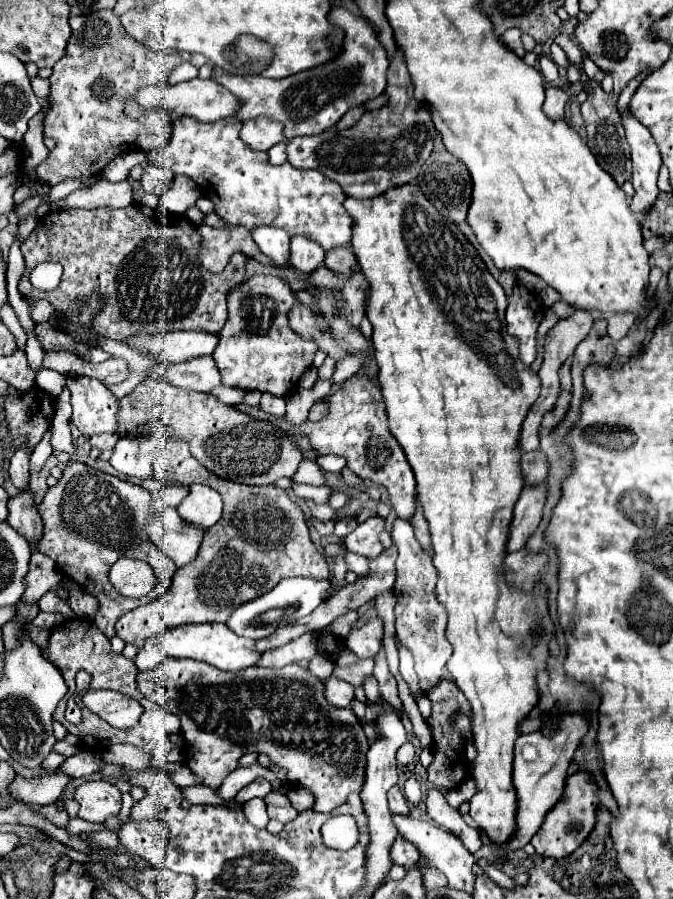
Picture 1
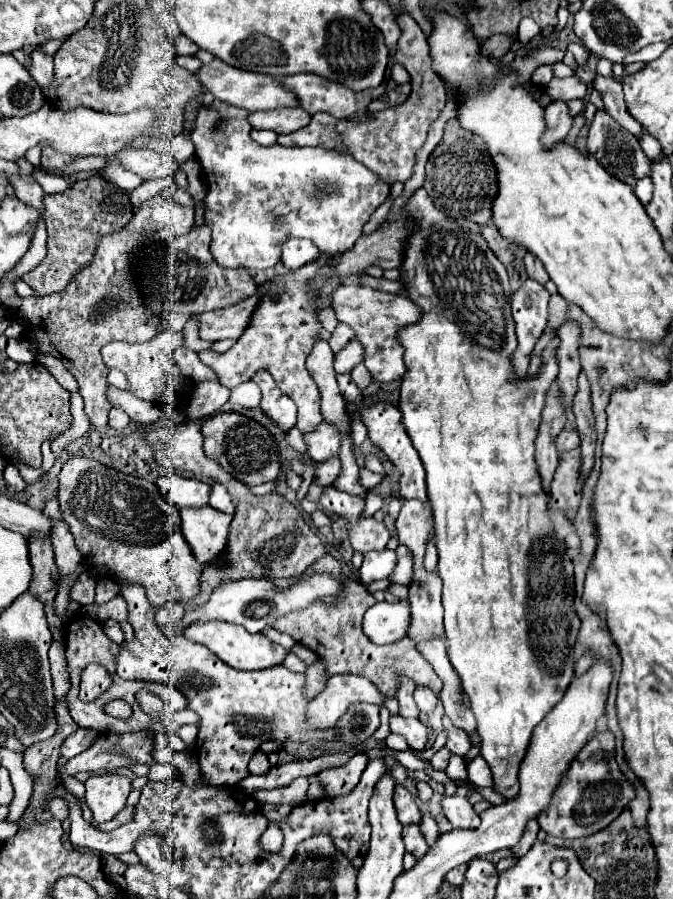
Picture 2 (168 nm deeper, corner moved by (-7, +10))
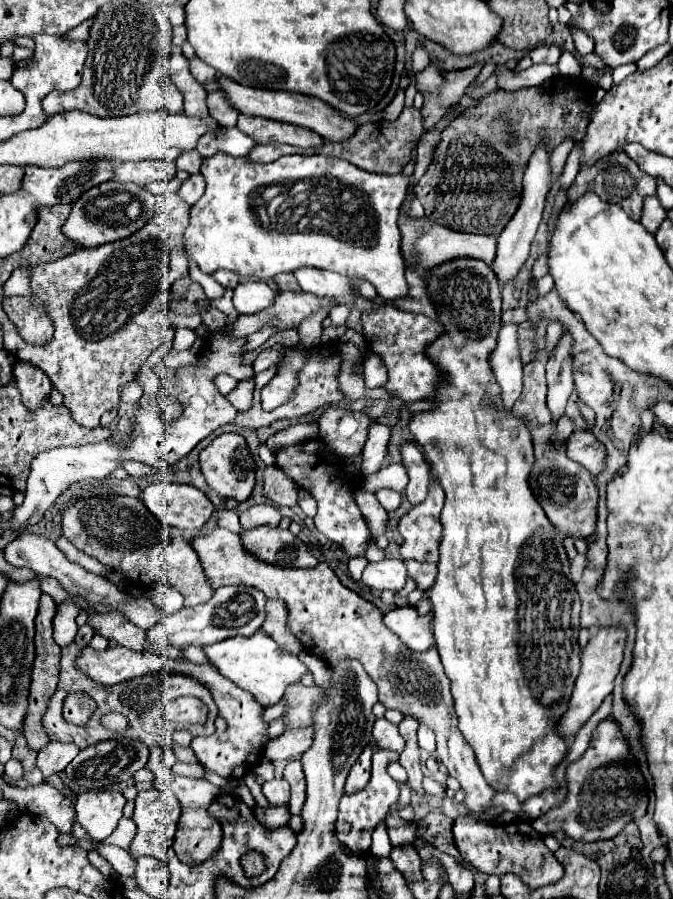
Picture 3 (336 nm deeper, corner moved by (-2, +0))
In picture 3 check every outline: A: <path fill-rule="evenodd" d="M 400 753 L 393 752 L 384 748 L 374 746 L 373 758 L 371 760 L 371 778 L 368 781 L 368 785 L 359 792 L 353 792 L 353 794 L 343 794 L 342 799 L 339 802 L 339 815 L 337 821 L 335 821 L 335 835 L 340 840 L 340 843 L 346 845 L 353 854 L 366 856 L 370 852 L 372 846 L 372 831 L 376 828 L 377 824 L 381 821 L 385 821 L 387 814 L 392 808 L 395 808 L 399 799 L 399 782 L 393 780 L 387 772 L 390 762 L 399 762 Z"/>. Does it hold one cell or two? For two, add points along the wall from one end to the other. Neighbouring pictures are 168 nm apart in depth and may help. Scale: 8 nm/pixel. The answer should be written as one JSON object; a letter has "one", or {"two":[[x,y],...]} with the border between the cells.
{"A":"one"}

